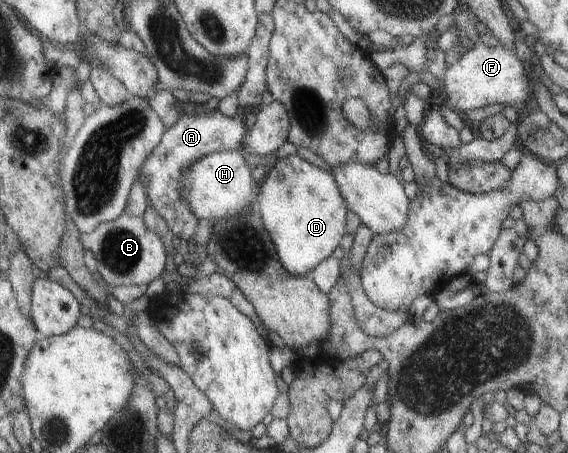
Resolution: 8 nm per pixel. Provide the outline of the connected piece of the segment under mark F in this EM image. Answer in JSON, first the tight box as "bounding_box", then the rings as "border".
{"bounding_box":[440,42,530,115],"border":[[[478,42],[463,53],[457,62],[445,68],[440,90],[443,98],[446,98],[447,108],[460,115],[464,115],[467,110],[496,103],[514,107],[519,112],[530,96],[529,82],[526,68],[519,63],[513,51],[506,50],[502,45],[487,47]]]}

